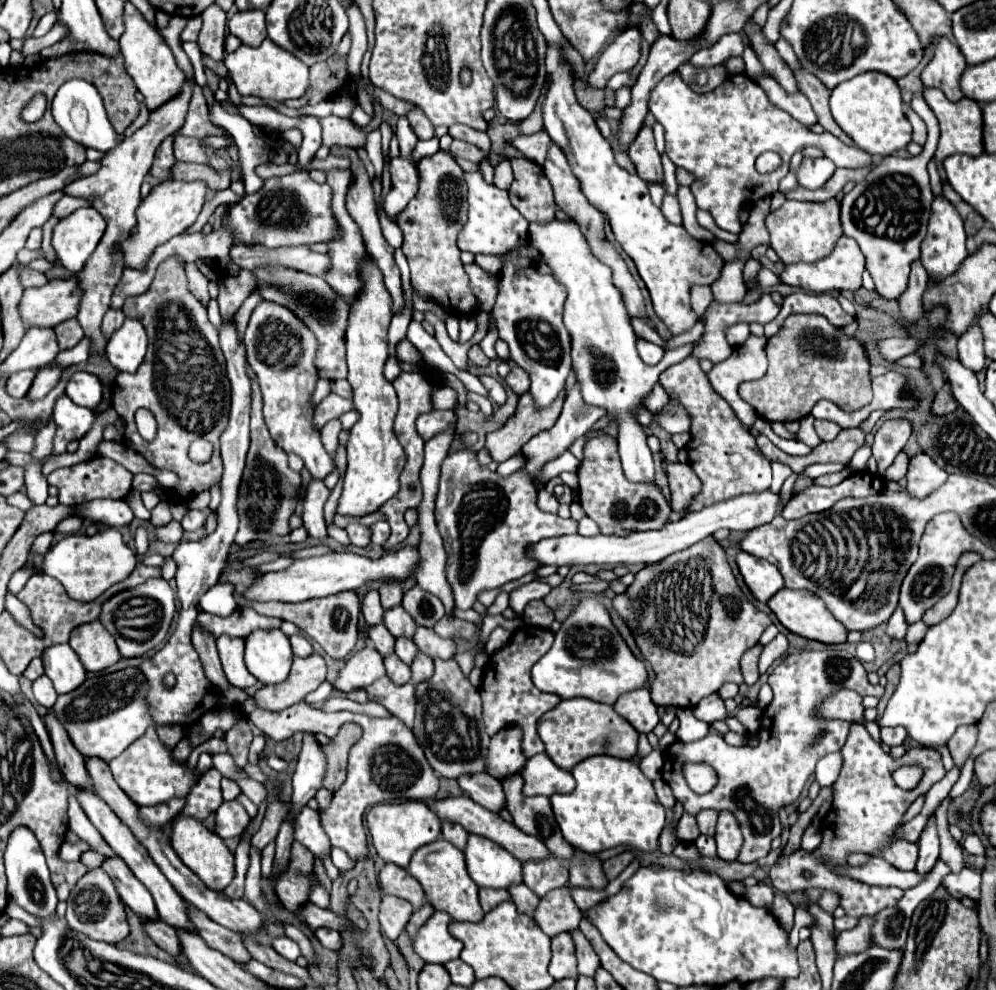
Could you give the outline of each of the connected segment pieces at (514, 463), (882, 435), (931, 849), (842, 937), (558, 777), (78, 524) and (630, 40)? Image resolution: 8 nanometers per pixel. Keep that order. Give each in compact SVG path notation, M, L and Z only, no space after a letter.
M520 454L520 456L516 456L516 458L512 456L510 460L502 462L502 464L498 466L498 470L496 470L496 472L498 472L500 476L504 476L504 478L506 478L506 476L510 476L510 474L514 474L514 472L518 470L518 464L522 464L522 454Z
M890 418L880 424L872 444L872 456L878 462L878 474L884 474L884 470L894 462L896 454L908 442L910 434L912 424L908 418Z
M930 816L924 832L920 834L918 840L918 848L920 848L920 858L916 862L916 870L918 872L928 872L936 860L938 860L938 852L940 852L940 838L938 838L938 828L936 828L936 816Z
M862 916L858 918L856 928L838 932L836 958L868 950L872 946L872 926L874 926L874 916Z
M544 752L532 756L520 774L524 778L524 796L552 796L556 792L568 794L576 786L574 776L568 770L558 768Z
M69 517L64 519L59 523L56 530L52 532L55 533L63 533L63 534L72 534L77 533L82 527L82 519L78 517Z
M630 26L622 36L616 36L600 54L594 70L588 74L588 84L604 88L606 82L618 74L628 72L640 58L640 30Z

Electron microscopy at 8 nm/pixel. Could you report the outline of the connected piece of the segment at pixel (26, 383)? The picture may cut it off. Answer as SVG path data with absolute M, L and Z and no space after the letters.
M36 370L18 372L18 374L10 376L10 378L6 380L6 392L8 392L12 398L22 398L22 396L26 396L26 388L30 388L34 376L36 376Z

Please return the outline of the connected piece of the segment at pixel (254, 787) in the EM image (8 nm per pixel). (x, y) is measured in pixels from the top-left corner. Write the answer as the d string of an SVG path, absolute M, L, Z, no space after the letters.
M246 778L246 780L240 780L238 786L240 786L240 790L242 790L256 806L260 806L260 804L266 800L268 790L266 790L264 784L260 784L260 782L252 780L252 778Z

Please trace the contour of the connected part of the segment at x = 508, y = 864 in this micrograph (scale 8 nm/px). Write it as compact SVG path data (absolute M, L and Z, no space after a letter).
M470 834L464 854L468 874L480 888L508 890L522 884L522 862L492 840Z

